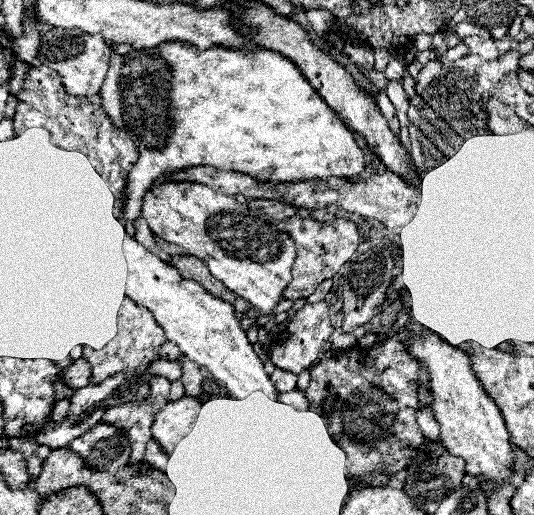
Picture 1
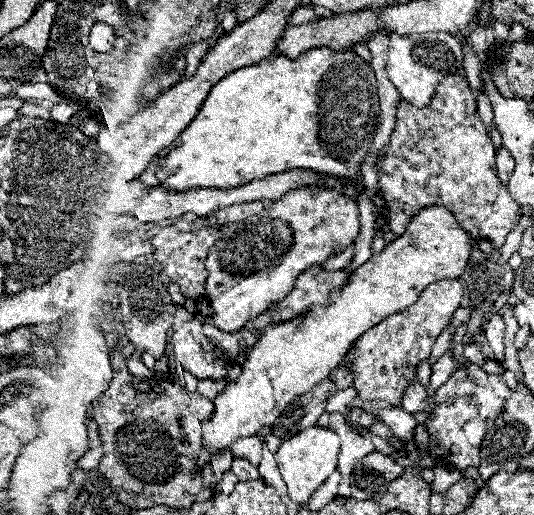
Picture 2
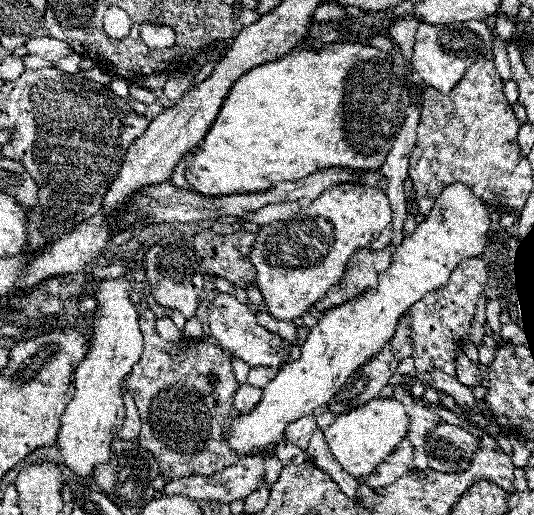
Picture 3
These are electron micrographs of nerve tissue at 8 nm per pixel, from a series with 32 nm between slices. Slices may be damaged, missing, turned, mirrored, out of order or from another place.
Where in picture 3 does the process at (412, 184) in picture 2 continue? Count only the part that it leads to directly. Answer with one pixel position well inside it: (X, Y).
(468, 134)

